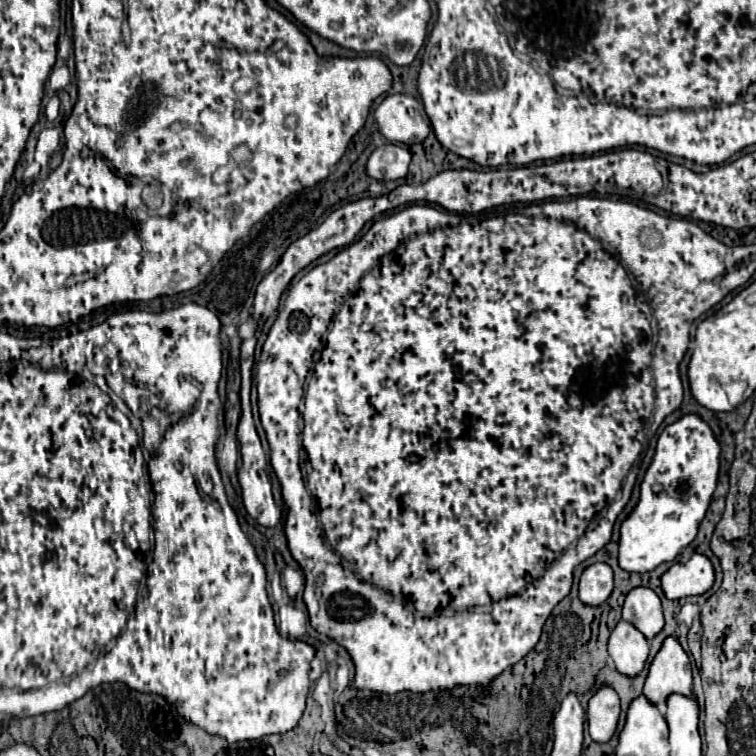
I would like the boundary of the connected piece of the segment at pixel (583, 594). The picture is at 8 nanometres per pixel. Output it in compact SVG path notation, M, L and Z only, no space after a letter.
M607 563L589 565L579 579L579 599L587 605L601 605L613 591L613 569Z

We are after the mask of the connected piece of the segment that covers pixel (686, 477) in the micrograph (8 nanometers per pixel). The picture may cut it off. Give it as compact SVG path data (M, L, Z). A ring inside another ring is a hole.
M687 413L663 429L653 461L641 483L641 497L621 523L619 565L625 571L645 573L665 561L673 561L679 551L695 539L717 485L719 453L721 447L711 427L695 413ZM681 481L689 485L687 501L681 501L677 493Z

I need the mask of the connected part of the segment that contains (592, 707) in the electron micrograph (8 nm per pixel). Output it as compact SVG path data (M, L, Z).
M601 685L589 699L587 725L589 735L597 743L605 743L615 733L619 721L619 697L613 687Z

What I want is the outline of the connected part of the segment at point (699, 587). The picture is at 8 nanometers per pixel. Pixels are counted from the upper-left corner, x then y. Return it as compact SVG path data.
M693 553L685 563L673 563L661 577L663 591L669 599L701 595L713 587L715 571L703 553Z

